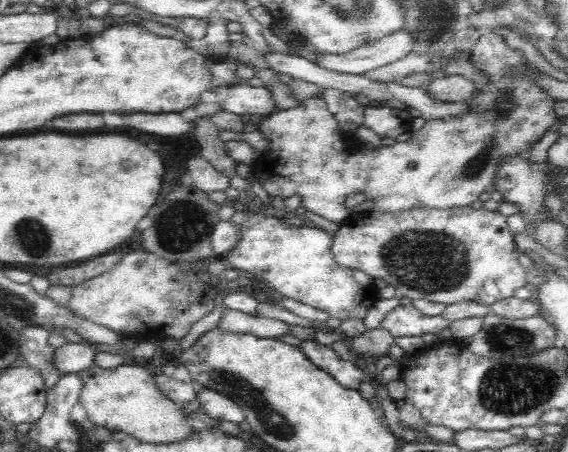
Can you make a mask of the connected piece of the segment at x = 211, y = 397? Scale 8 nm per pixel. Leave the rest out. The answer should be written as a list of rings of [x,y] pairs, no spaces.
[[[197,386],[195,397],[210,418],[231,421],[231,423],[244,426],[243,411],[232,399],[217,393],[214,389],[202,386]]]

